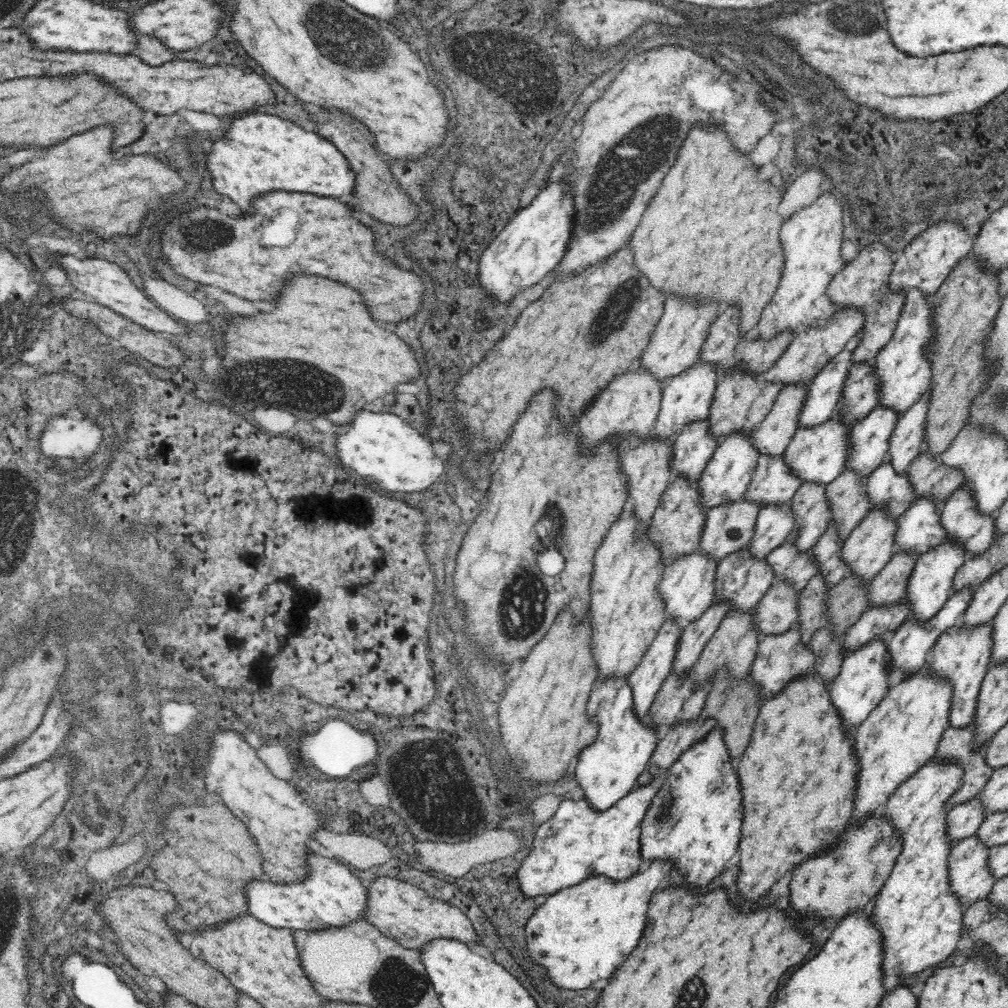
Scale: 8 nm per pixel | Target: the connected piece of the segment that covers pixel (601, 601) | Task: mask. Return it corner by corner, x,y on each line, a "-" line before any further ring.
628,502
624,512
610,524
596,552
590,614
594,636
592,652
600,678
612,674
630,678
668,618
666,602
658,590
666,568
666,556
650,534
652,522
642,522
636,516
634,506

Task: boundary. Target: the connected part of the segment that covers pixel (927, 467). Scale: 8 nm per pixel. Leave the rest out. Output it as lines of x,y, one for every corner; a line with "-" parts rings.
920,452
910,462
908,474
916,488
916,498
934,494
940,504
946,502
946,498
956,486
966,482
966,476
960,466
948,466
948,462
942,462
942,458
930,452

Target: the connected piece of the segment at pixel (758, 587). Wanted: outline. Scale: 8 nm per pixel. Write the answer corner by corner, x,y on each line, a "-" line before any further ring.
750,546
738,548
726,554
718,562
718,576
716,576
716,600
730,600
730,610
750,610
760,606
762,598
768,594
772,584
776,582
776,574
766,558
756,558

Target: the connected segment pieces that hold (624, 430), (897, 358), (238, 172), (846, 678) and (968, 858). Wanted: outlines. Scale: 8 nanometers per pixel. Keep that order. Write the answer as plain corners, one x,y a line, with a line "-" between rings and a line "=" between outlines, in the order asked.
634,364
632,368
616,374
608,386
604,386
594,398
592,404
586,406
584,414
578,418
580,424
580,438
586,448
594,448
604,438
612,434
640,434
640,438
652,436
656,428
656,420
662,410
662,396
664,396
664,382
652,370
=
912,286
906,292
906,304
898,320
894,338
878,352
876,366
882,380
880,402
898,410
900,416
918,402
918,398
932,386
932,348
936,344
936,322
932,294
926,294
920,286
=
254,112
236,118
226,130
224,142
214,142
206,156
214,188
236,202
244,212
252,212
252,202
260,194
284,190
316,194
320,198
352,198
356,176
348,158
324,140
318,132
308,132
278,116
=
874,638
864,642
858,650
852,650
846,654
842,670
836,674
834,682
830,684
832,692
832,704
840,710
846,730
856,732
860,722
878,706
878,702
884,698
888,688
888,676
892,676
892,658
888,648
888,638
=
980,834
966,836
952,846
948,868
952,890
960,896
966,908
978,898
992,894
994,884
998,882
988,864
990,846
980,838

